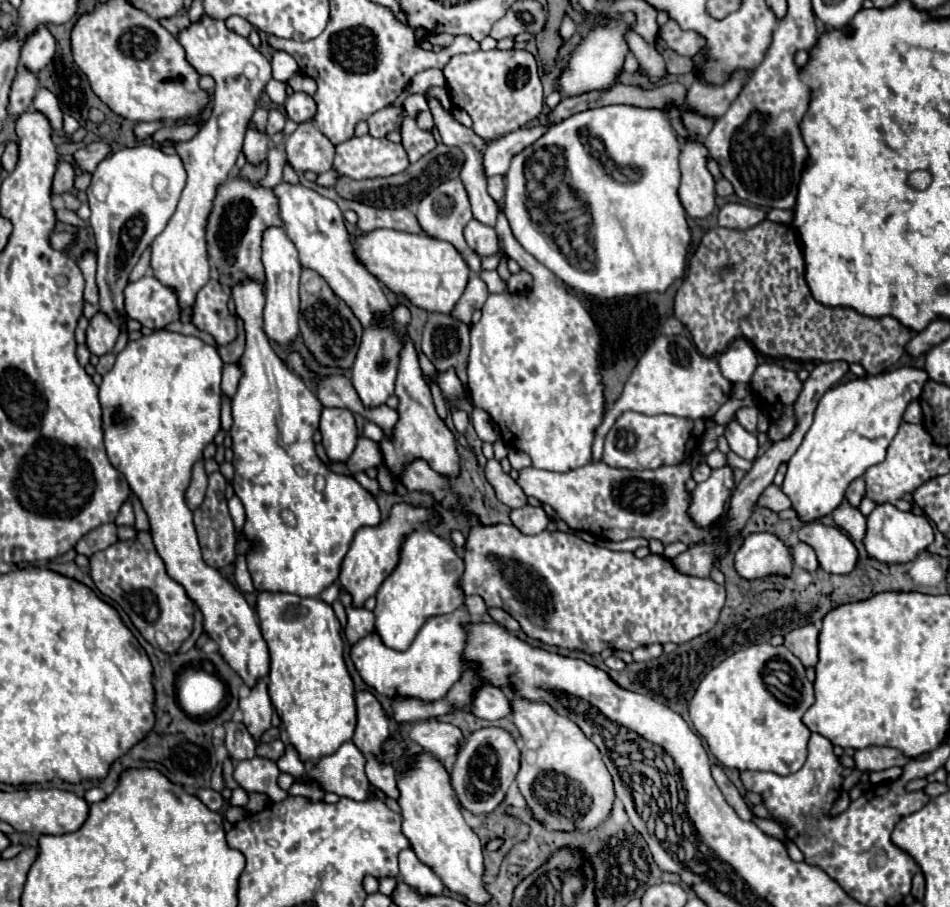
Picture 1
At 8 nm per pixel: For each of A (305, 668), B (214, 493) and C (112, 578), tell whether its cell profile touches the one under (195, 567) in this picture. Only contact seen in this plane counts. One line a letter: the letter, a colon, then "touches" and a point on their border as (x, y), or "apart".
A: touches (263, 640)
B: touches (200, 546)
C: touches (167, 571)

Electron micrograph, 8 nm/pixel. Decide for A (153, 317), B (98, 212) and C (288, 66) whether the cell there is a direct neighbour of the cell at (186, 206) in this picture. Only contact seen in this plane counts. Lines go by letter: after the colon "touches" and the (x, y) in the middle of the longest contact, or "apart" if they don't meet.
A: touches (169, 288)
B: touches (179, 197)
C: touches (271, 69)

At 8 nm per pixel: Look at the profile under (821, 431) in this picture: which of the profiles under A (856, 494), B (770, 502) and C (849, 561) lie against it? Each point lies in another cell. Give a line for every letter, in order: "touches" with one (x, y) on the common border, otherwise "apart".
A: touches (849, 485)
B: touches (786, 496)
C: touches (813, 521)

